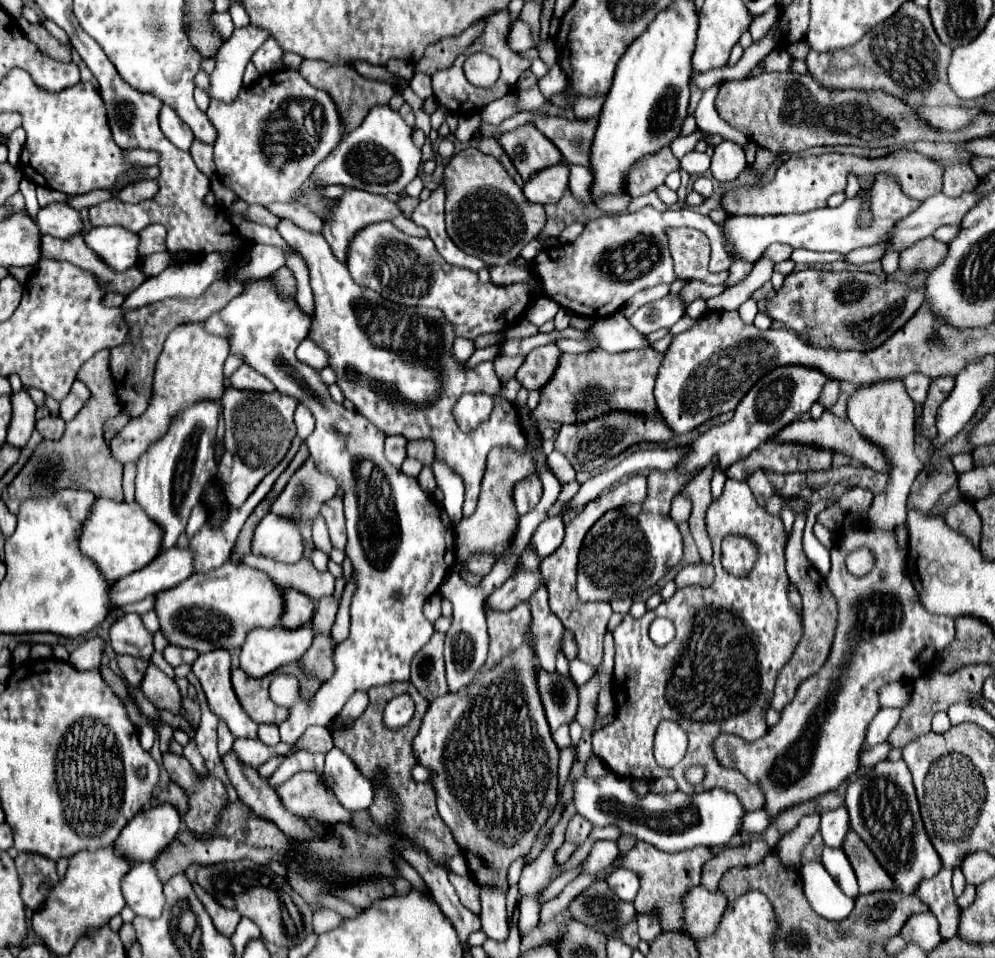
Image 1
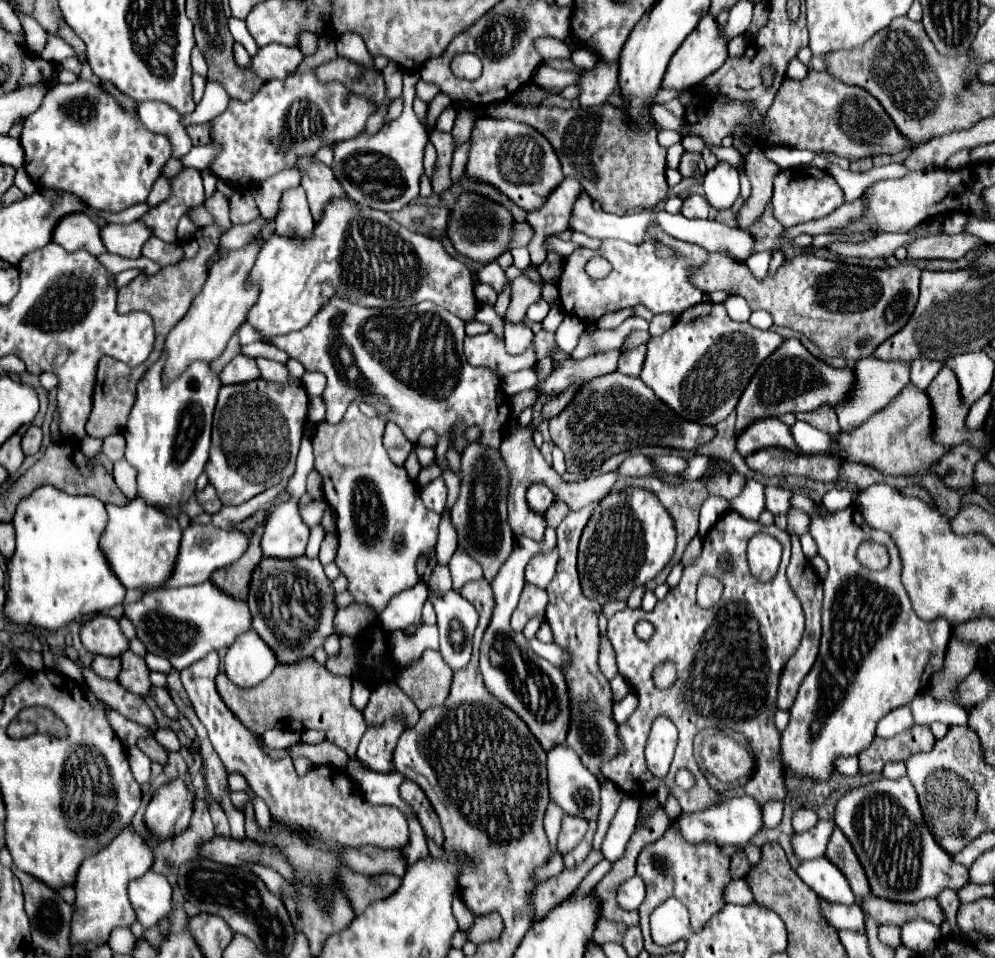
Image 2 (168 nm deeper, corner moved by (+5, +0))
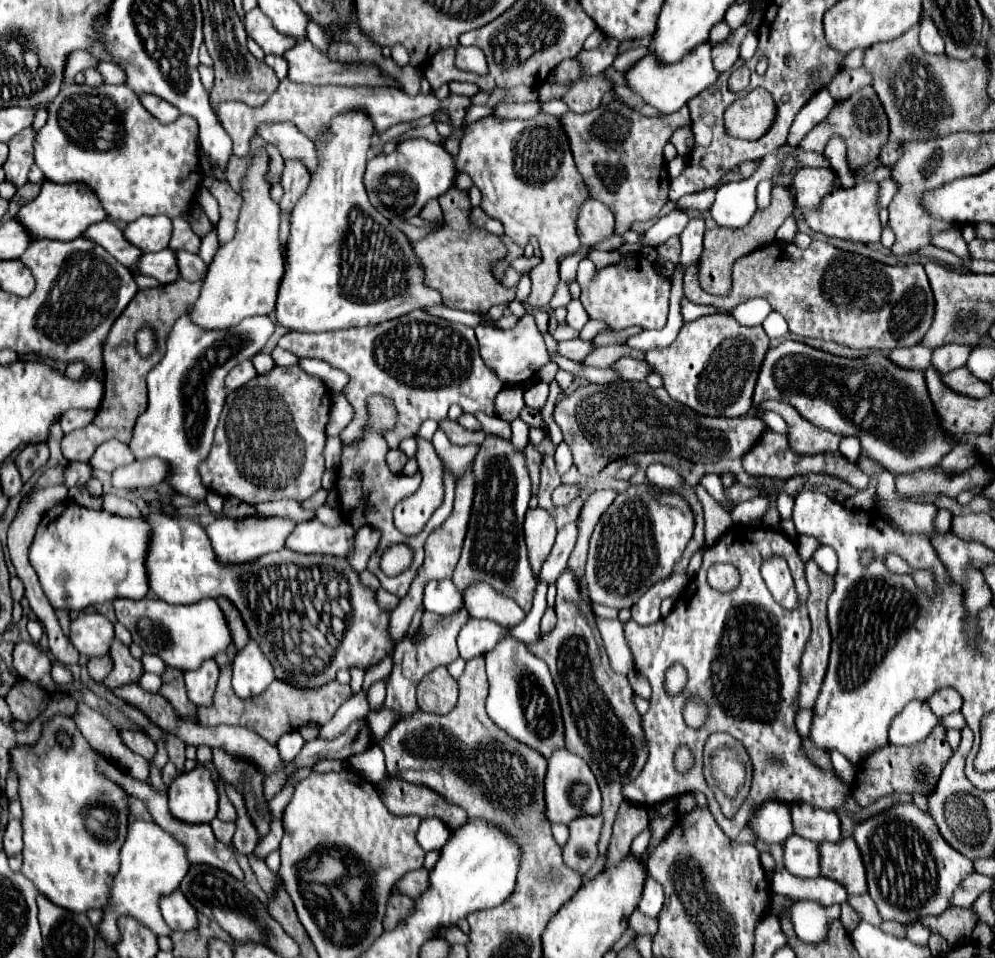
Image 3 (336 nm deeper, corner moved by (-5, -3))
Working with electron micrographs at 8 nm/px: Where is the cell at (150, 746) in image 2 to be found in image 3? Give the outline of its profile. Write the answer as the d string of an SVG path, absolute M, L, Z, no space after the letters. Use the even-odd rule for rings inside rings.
M122 729L120 731L124 743L138 755L142 755L144 759L152 759L156 755L156 743L146 735L146 733L138 733L138 731L126 731Z

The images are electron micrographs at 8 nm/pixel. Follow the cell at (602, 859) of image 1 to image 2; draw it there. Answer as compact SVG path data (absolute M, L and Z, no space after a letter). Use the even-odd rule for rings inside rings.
M624 794L622 804L620 804L620 808L608 828L604 844L602 844L602 854L606 860L616 862L624 854L624 848L636 828L638 810L640 810L640 800L636 800L630 794Z

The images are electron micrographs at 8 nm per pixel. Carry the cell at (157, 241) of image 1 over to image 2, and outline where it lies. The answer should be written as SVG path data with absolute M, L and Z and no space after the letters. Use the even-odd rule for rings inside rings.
M152 236L144 248L142 248L142 254L158 264L178 264L182 258L184 258L184 250L180 246L180 242L164 242L156 236Z

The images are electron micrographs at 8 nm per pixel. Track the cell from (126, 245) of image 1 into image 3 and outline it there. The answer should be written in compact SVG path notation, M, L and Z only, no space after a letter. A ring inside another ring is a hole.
M140 217L124 227L124 237L142 253L158 253L168 247L172 235L172 221L168 217Z

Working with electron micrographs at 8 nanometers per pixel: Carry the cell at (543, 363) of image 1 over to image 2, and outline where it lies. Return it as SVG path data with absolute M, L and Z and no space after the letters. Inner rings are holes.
M560 350L554 352L554 360L560 364L556 370L552 370L550 378L542 384L542 392L562 392L572 384L588 382L596 376L604 376L618 370L618 358L620 350L610 350L606 354L590 356L586 360L572 360L570 356L564 356Z

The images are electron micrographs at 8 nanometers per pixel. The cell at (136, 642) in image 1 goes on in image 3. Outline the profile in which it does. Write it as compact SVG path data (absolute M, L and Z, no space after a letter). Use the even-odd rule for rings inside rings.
M84 613L70 627L72 645L88 657L108 655L114 637L114 625L100 613Z

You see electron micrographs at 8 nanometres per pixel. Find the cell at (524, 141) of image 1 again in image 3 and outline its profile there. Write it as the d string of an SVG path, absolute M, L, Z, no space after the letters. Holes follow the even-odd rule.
M540 113L534 119L484 117L464 129L456 167L468 173L482 193L480 207L504 225L504 233L526 245L528 237L540 241L542 265L532 269L532 291L526 297L530 307L546 307L560 281L560 259L580 249L576 235L576 211L588 199L588 189L574 165L568 139L560 121Z

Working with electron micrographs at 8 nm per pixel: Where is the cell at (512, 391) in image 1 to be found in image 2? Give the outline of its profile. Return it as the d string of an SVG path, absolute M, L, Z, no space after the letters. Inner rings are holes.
M534 370L514 372L514 374L504 378L504 386L506 386L508 396L514 396L514 394L518 394L522 390L530 390L530 388L536 386L536 372Z

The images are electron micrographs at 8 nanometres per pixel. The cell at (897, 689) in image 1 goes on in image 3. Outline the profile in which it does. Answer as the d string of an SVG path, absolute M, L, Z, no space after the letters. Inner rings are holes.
M950 713L950 715L944 715L944 717L940 717L938 719L938 723L940 725L944 725L946 729L962 729L964 725L966 725L966 719L964 719L964 715L962 713Z

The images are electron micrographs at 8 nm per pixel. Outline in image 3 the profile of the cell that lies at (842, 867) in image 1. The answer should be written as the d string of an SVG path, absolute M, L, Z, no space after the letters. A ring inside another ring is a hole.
M786 869L774 873L772 889L776 889L776 893L788 895L794 901L812 899L820 905L834 905L848 901L848 891L842 883L822 875L814 879L800 879L796 875L790 875Z

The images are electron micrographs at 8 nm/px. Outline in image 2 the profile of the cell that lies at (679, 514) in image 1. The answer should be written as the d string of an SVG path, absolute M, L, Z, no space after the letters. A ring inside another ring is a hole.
M784 338L780 348L768 356L758 372L752 376L746 386L736 412L736 432L740 434L746 426L760 418L774 418L776 414L786 412L812 412L824 404L838 406L838 400L846 400L846 392L850 392L850 384L854 384L854 368L832 368L820 358L812 356L796 338Z

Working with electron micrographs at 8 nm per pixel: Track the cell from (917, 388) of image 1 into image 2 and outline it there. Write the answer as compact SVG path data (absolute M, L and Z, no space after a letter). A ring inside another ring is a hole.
M918 358L912 362L912 384L918 386L920 390L926 390L928 384L934 380L934 376L942 370L944 362L940 360L926 360L926 358Z

